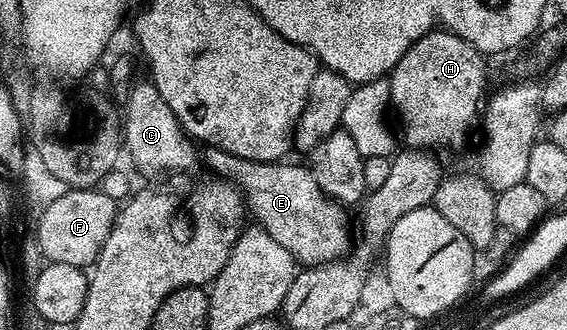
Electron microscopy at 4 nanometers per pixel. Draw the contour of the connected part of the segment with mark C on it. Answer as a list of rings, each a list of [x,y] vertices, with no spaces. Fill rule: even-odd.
[[[143,77],[131,84],[121,135],[125,140],[126,152],[135,160],[136,168],[143,170],[144,167],[147,171],[187,171],[197,163],[196,144],[177,121],[173,109],[165,105],[165,97],[157,93],[150,78]]]

